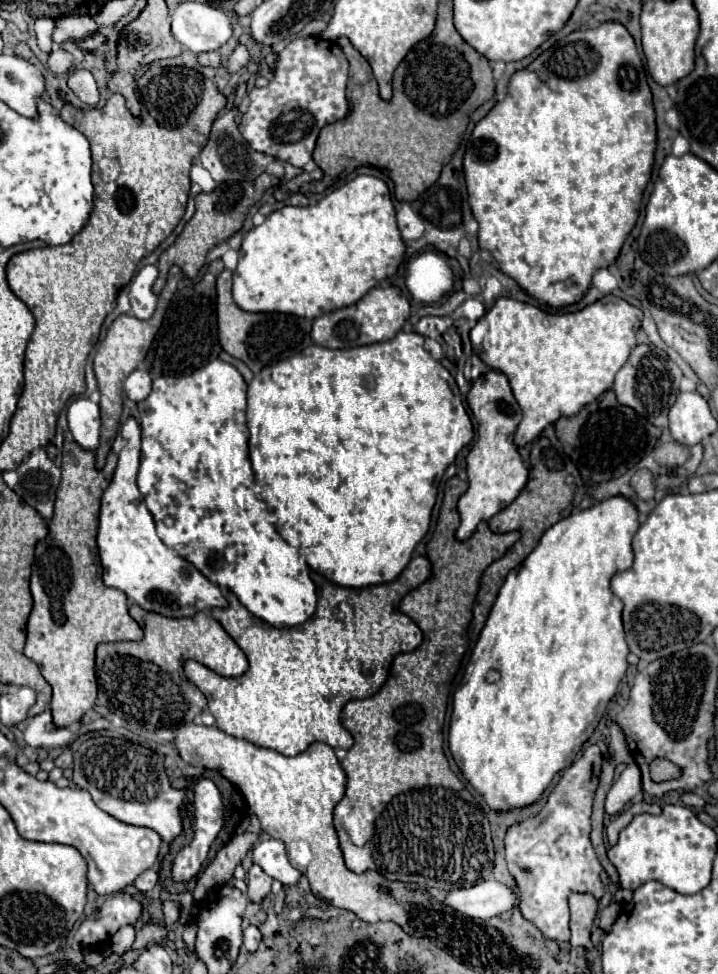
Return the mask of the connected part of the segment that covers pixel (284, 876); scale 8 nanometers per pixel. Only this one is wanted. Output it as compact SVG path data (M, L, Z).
M268 839L253 850L253 863L258 863L272 879L278 879L284 887L296 887L302 873L294 869L284 851L284 843L278 839Z

